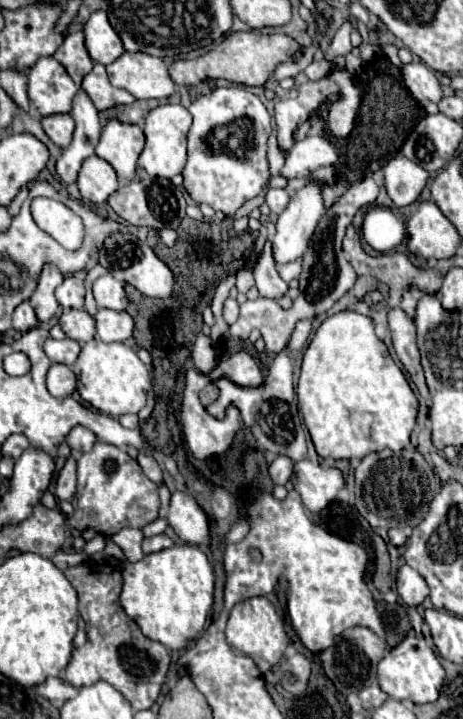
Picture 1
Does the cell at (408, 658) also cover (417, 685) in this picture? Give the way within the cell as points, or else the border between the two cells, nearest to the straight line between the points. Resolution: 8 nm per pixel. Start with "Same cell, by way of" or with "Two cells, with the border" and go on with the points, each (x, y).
Same cell, by way of (410, 671)

